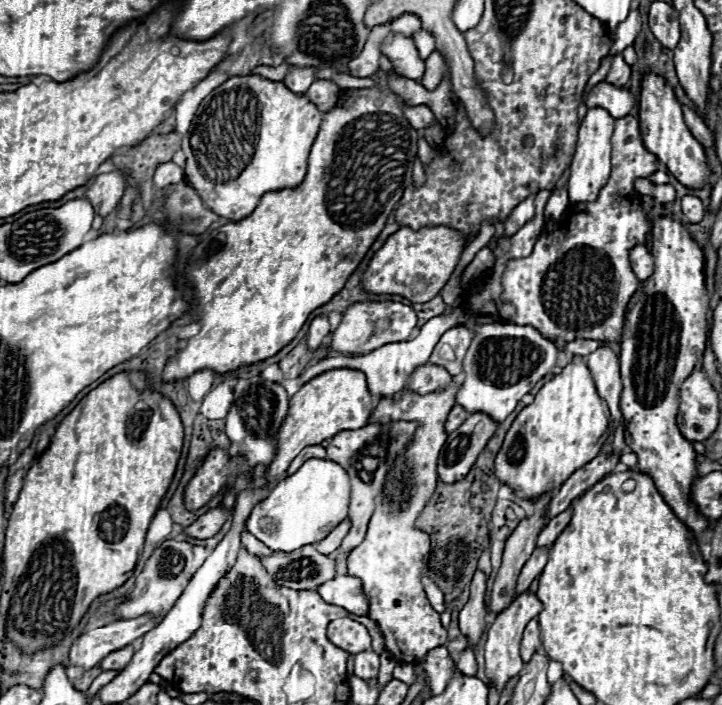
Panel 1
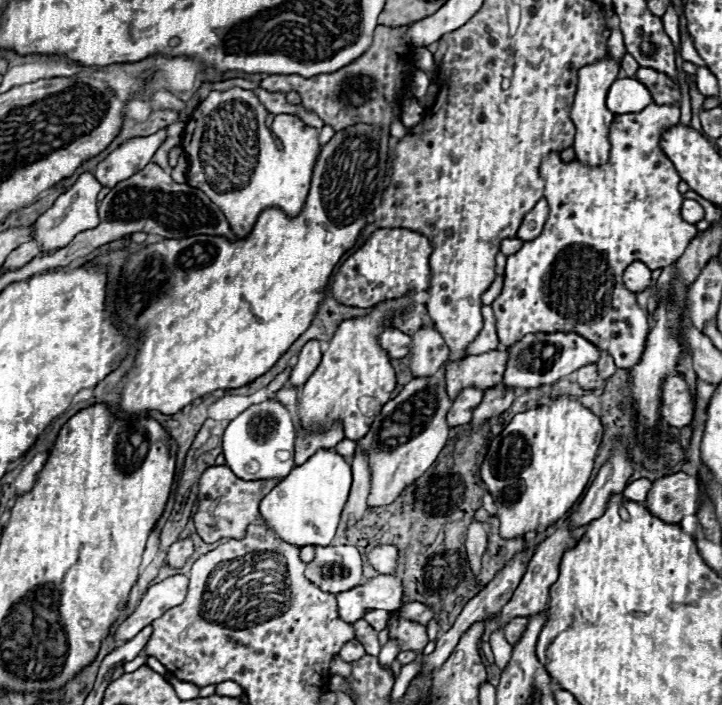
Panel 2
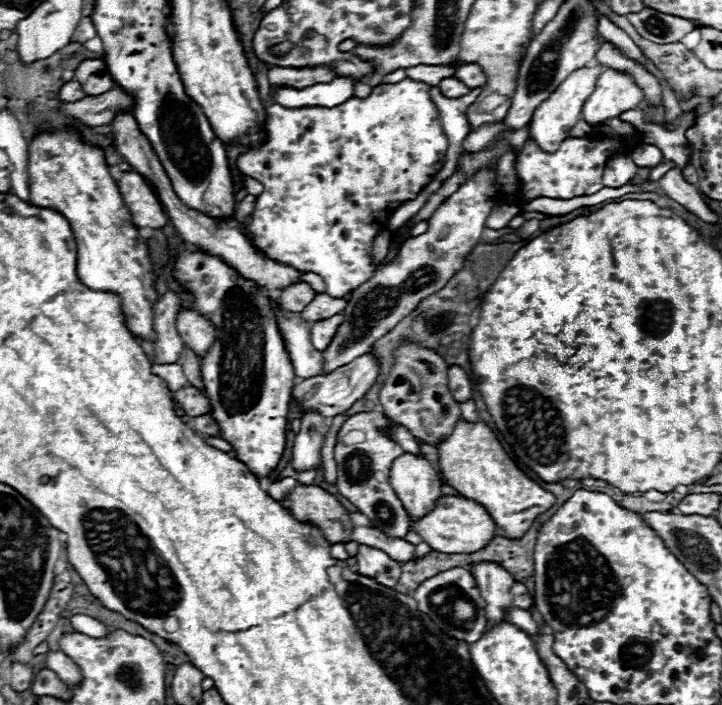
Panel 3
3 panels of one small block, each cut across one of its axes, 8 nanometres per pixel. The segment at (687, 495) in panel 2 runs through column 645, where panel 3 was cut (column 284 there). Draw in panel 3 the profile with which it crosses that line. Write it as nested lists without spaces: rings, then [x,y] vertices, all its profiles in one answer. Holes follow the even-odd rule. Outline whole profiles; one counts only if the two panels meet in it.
[[[296,486],[288,500],[282,502],[302,522],[312,522],[330,544],[350,542],[352,522],[348,510],[326,490],[318,486]]]

